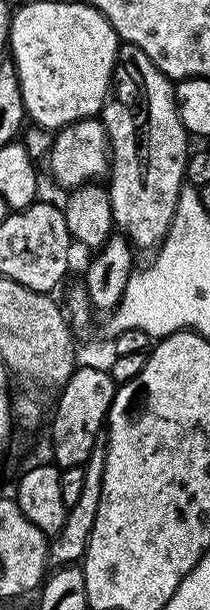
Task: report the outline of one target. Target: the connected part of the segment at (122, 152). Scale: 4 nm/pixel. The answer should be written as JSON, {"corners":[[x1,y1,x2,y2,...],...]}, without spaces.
{"corners":[[122,44,117,50,117,66,113,68,113,84,111,86,112,96,106,100,105,108,101,110,100,120,105,122,105,130,109,136,109,147,111,150,111,168,108,172,107,188,109,198,111,199,111,211,113,212,113,224,124,236,128,237,129,244,138,250,149,249,156,250,157,246,164,241,167,231,171,227,171,219,175,219,175,211,177,204,181,198,181,190,186,184,185,179,185,160,190,155,191,142,190,134,185,132,183,123,179,119,179,111,177,110,177,94,175,85,170,78,163,75,163,71,159,71,159,67,155,67,155,63,151,63,151,59,147,59,147,55,143,55,143,51,139,51,139,47,134,45]]}

